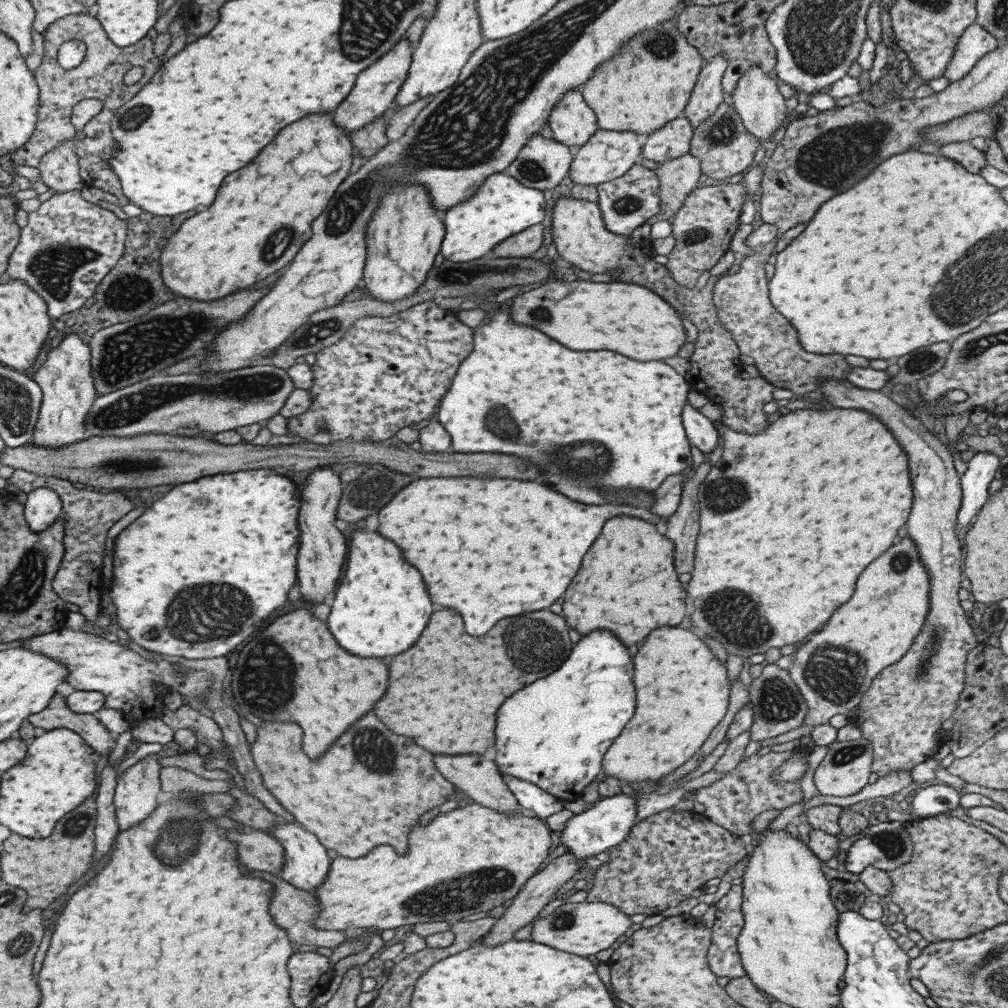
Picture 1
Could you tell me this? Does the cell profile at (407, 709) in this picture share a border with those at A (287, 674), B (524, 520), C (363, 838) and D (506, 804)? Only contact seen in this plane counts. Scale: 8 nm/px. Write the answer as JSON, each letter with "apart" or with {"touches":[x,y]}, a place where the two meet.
{"A":{"touches":[385,687]},"B":{"touches":[493,625]},"C":{"touches":[400,734]},"D":{"touches":[457,754]}}

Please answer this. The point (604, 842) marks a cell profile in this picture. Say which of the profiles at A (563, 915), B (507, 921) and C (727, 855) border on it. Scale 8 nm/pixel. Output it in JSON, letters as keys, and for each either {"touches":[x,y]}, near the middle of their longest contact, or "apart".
{"A":"apart","B":{"touches":[574,855]},"C":{"touches":[622,839]}}

